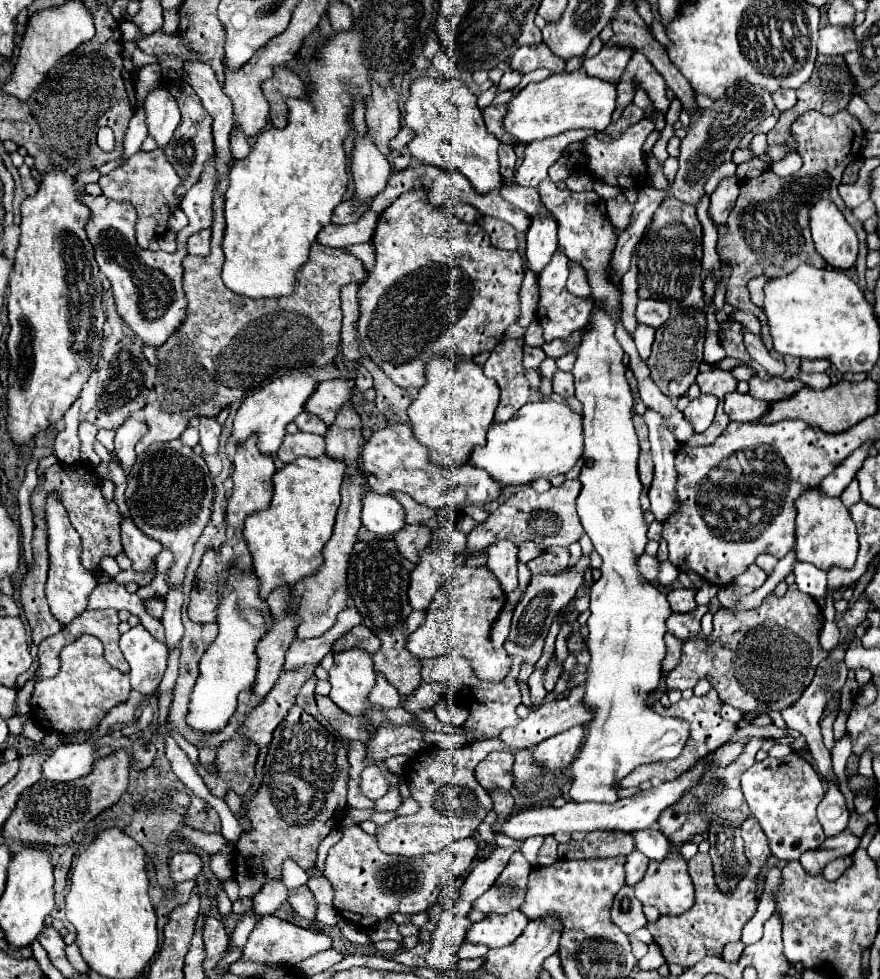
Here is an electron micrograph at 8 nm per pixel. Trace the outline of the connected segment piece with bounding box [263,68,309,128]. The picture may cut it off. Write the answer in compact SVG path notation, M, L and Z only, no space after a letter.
M279 68L279 72L275 72L275 78L263 82L263 92L267 92L267 100L271 104L271 120L275 128L287 126L289 118L289 108L285 102L287 98L309 100L303 80L289 68Z

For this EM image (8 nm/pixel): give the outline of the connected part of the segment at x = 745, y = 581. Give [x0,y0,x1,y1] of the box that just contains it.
[733,564,767,588]

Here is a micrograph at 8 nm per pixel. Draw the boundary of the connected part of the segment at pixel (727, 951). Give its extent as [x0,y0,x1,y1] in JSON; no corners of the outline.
[722,940,744,962]

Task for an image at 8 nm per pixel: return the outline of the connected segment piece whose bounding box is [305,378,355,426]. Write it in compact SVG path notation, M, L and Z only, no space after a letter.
M335 378L321 382L319 388L315 390L315 396L307 400L305 410L317 414L327 426L337 418L337 412L351 402L355 388L355 380L351 378Z

